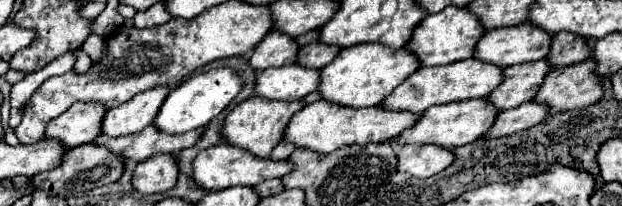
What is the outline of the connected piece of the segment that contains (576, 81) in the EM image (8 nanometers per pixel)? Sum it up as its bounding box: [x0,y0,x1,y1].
[535,59,603,111]

